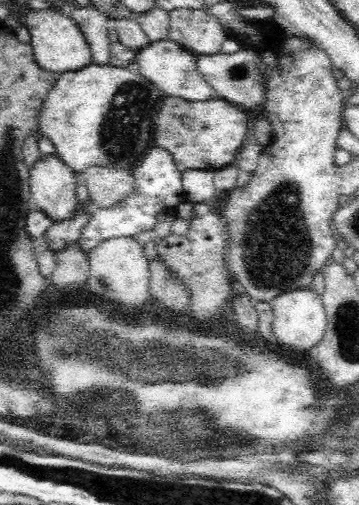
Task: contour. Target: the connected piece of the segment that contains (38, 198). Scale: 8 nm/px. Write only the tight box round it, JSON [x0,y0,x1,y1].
[30,154,79,222]

